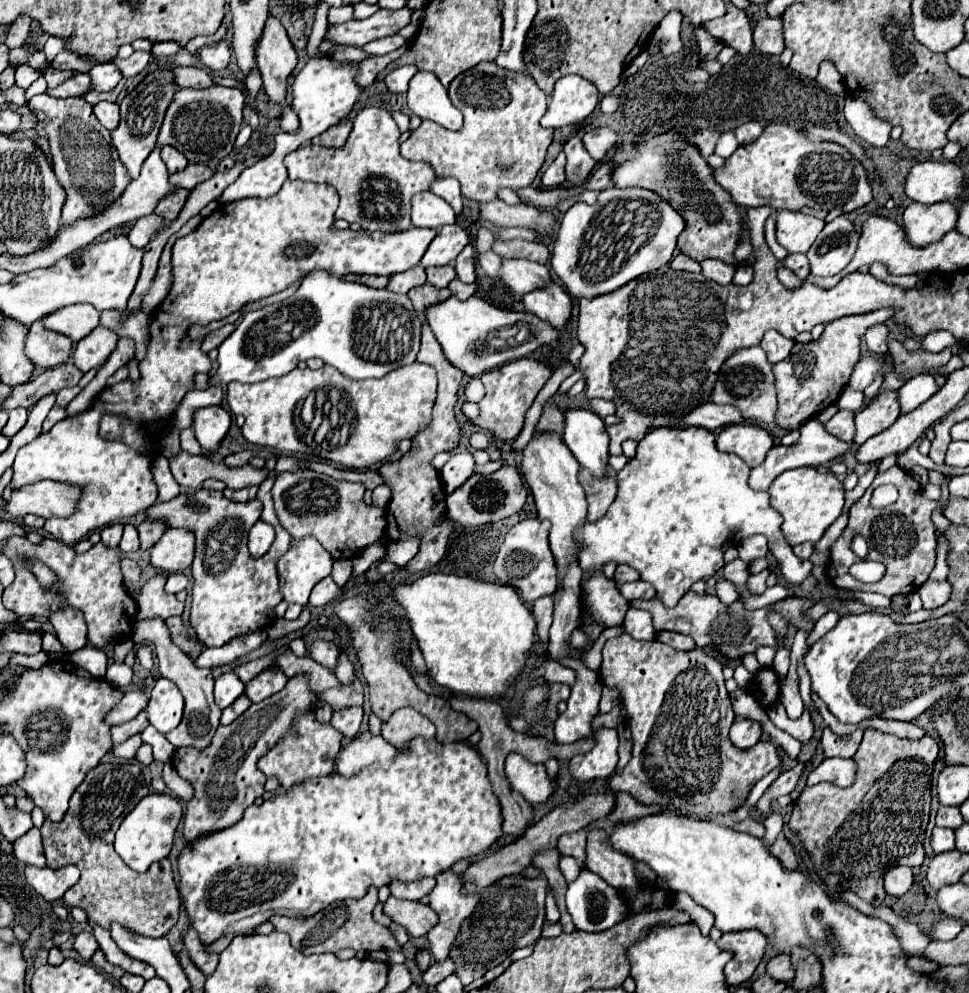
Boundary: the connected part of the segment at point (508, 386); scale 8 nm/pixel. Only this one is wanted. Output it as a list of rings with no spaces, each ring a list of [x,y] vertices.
[[[528,357],[516,359],[512,363],[506,363],[506,365],[498,367],[498,369],[492,369],[492,371],[482,373],[480,375],[480,381],[486,387],[486,395],[478,401],[480,417],[472,419],[472,425],[490,431],[492,437],[498,439],[498,441],[514,441],[518,437],[518,433],[522,431],[526,411],[534,403],[538,391],[548,381],[550,373],[552,371],[544,363],[534,361],[534,359],[528,359]]]

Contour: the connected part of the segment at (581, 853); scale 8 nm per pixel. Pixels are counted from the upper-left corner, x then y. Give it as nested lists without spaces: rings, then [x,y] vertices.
[[[580,829],[576,833],[562,835],[560,841],[558,841],[560,853],[568,855],[568,857],[574,857],[578,861],[580,869],[586,869],[586,835],[588,835],[588,831]]]

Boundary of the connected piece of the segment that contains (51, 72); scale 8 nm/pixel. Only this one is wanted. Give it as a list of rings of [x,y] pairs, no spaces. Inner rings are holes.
[[[48,67],[48,71],[44,73],[44,77],[46,77],[46,81],[48,81],[48,87],[56,87],[60,81],[68,79],[70,75],[74,75],[74,71],[58,71],[58,69],[54,69],[54,67]]]

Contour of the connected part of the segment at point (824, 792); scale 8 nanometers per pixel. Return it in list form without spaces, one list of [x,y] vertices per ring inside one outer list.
[[[866,729],[858,751],[852,755],[856,761],[856,779],[850,787],[836,787],[820,783],[806,787],[798,801],[794,801],[788,827],[798,835],[810,855],[810,863],[830,891],[854,891],[872,907],[882,905],[886,893],[882,879],[892,865],[922,865],[924,861],[924,831],[930,817],[930,781],[934,761],[938,757],[938,743],[924,735],[922,739],[900,739],[876,729]]]

